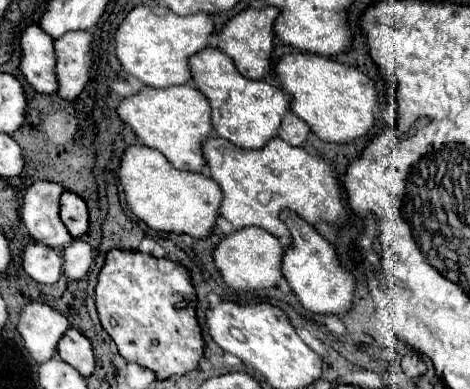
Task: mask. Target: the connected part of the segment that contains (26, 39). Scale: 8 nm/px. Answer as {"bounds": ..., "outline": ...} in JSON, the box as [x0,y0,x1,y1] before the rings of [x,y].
{"bounds":[20,24,56,94],"outline":[[[30,24],[24,28],[20,36],[20,72],[24,74],[26,82],[44,94],[56,92],[56,76],[54,64],[56,56],[52,50],[52,38],[42,32],[40,26]]]}

